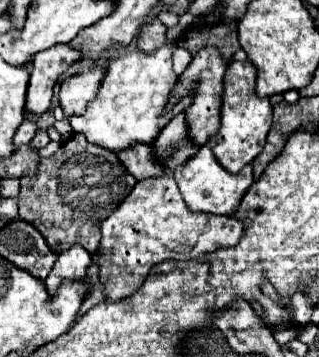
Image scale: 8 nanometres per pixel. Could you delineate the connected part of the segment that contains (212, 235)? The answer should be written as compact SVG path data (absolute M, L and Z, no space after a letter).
M164 175L158 179L138 181L132 193L120 203L120 207L100 223L100 233L102 233L102 239L98 249L92 253L92 265L98 267L98 277L104 285L104 299L120 301L124 297L130 297L146 281L150 269L162 261L190 261L190 259L202 257L204 253L210 253L228 245L236 245L244 235L244 223L224 215L192 213L182 201L182 195L178 191L178 185L174 183L174 177Z

